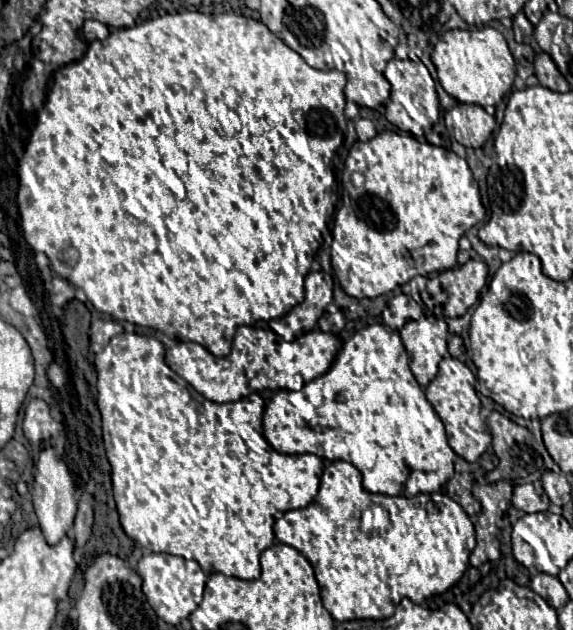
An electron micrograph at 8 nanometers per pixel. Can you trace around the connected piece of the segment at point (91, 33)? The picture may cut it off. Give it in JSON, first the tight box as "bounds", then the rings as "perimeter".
{"bounds":[83,19,109,41],"perimeter":[[[87,19],[87,21],[83,23],[83,37],[85,37],[87,41],[95,41],[95,39],[103,41],[107,35],[109,35],[107,25],[103,25],[103,23],[95,21],[95,19]]]}

